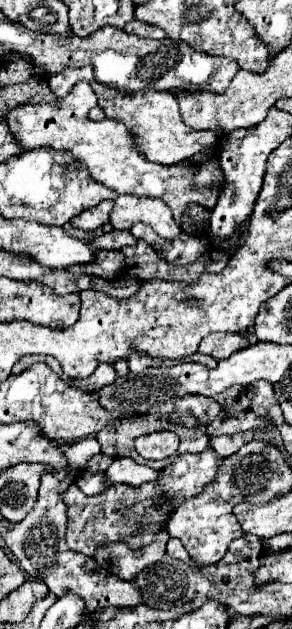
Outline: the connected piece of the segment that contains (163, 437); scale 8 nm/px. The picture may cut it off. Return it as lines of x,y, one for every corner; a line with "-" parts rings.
156,431
136,439
136,451
144,459
168,459
178,449
178,435
172,431

